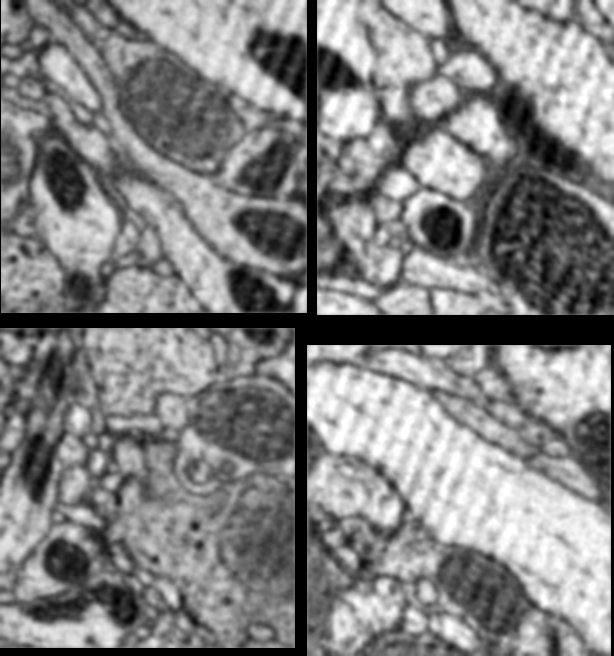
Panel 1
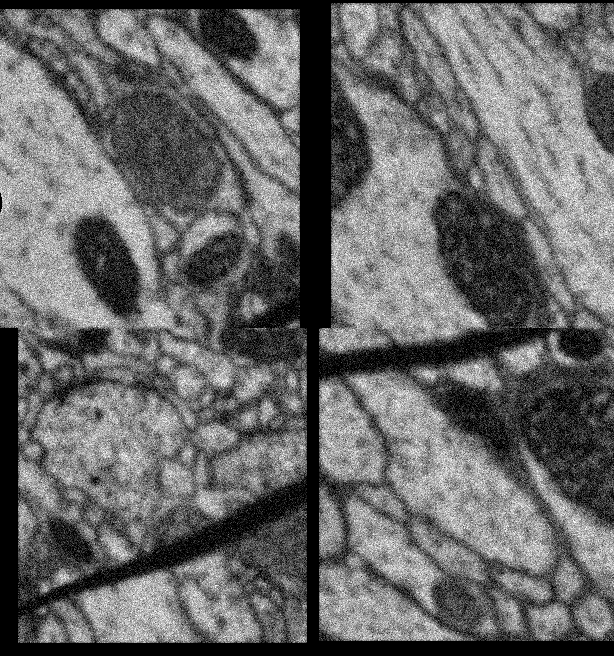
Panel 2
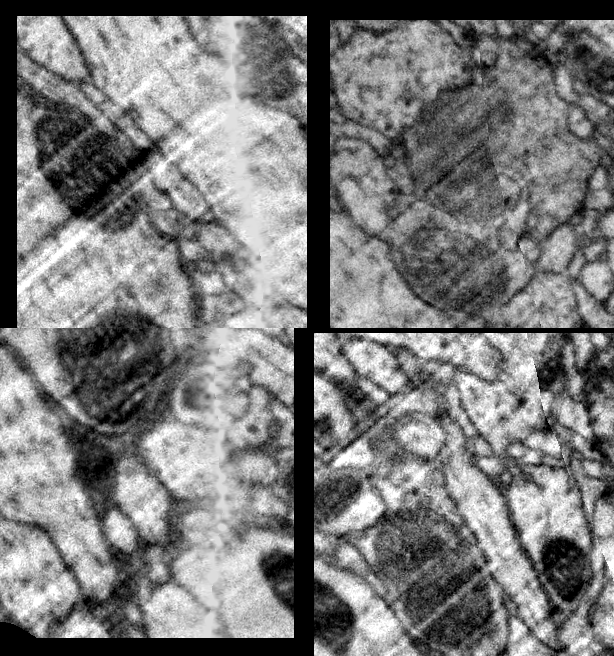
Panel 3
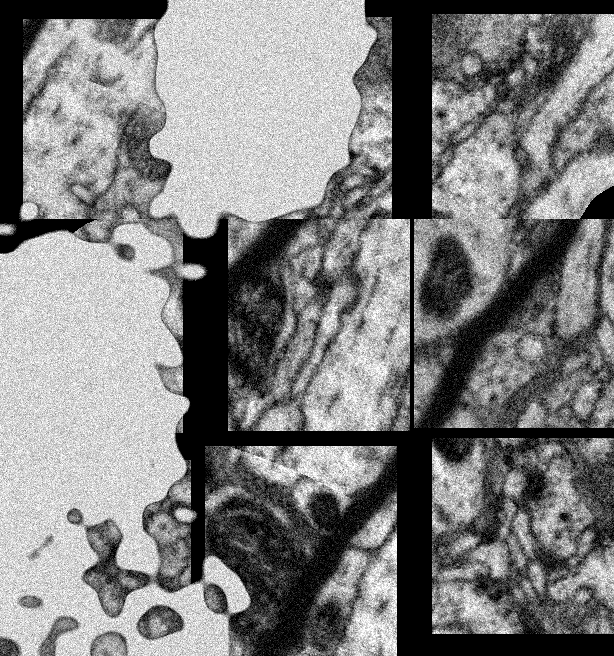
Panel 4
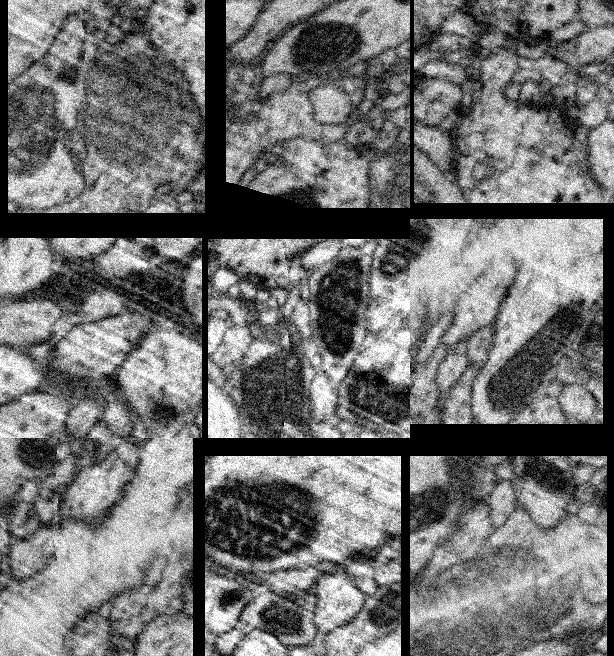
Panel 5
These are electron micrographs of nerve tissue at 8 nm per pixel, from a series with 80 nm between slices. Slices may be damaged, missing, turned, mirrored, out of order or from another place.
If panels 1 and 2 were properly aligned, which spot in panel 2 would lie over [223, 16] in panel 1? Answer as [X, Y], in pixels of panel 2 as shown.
[74, 204]

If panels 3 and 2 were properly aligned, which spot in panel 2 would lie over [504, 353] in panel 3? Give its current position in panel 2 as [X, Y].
[116, 458]

